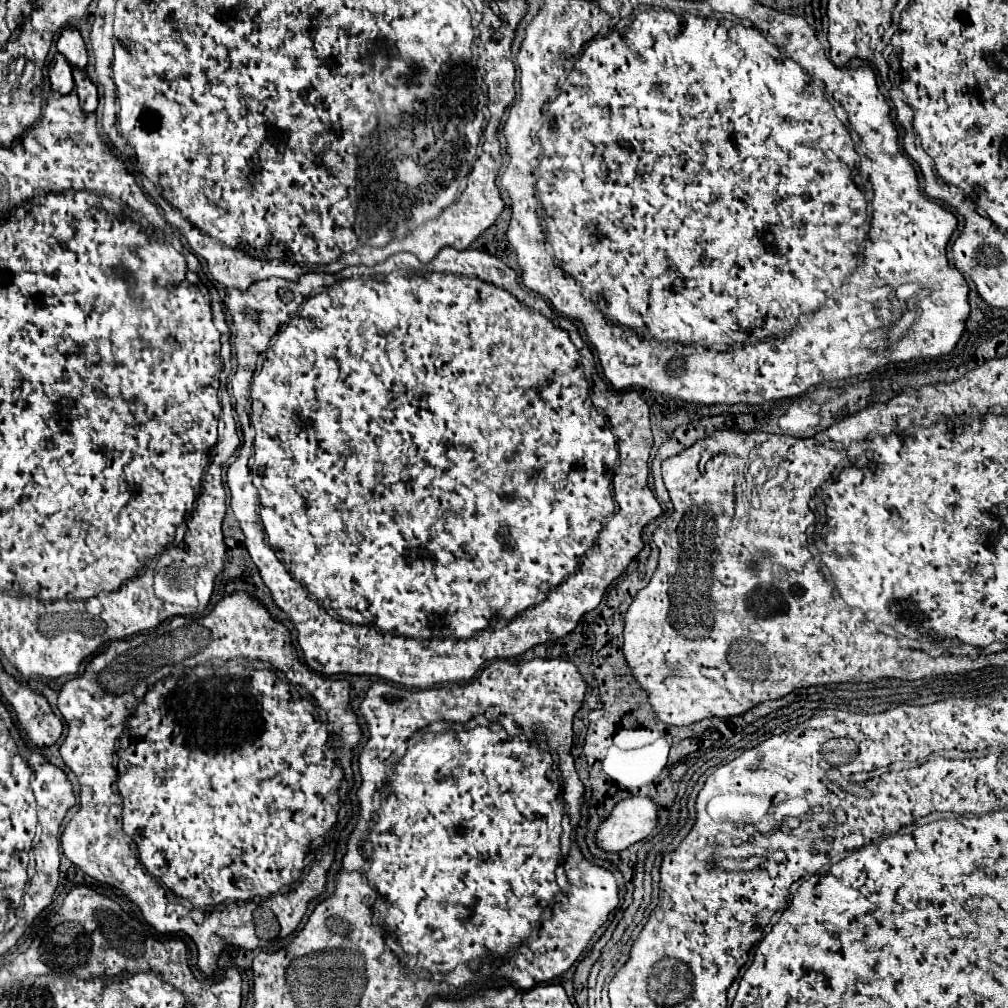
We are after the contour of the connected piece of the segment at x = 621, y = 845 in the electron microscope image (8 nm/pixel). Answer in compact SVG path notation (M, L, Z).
M647 797L619 801L595 831L597 845L607 853L619 853L645 839L657 827L657 807Z

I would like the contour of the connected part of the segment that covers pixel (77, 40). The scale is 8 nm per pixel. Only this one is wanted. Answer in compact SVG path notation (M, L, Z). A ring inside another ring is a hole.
M75 27L63 29L61 37L57 41L57 49L59 49L59 53L65 55L65 59L71 61L73 67L85 69L85 65L87 65L87 49L85 49L85 41L83 41L79 29L75 29Z

